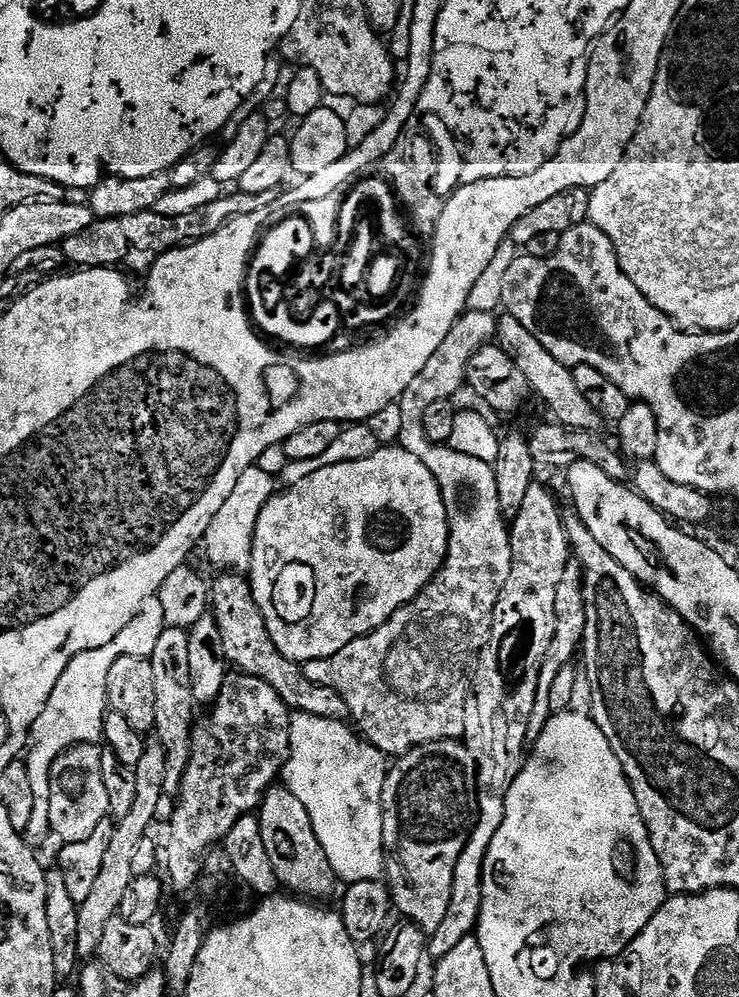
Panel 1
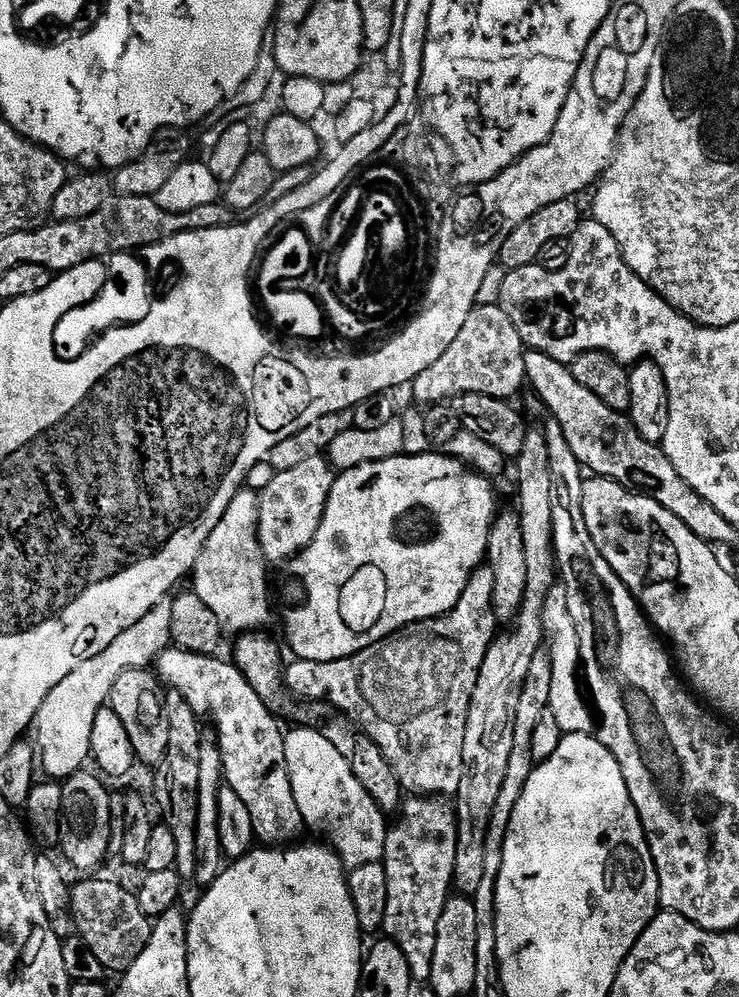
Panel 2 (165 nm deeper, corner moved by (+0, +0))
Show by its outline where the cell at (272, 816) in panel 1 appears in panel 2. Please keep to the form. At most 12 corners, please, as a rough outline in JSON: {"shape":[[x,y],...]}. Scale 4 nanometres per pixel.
{"shape":[[170,646],[154,671],[216,723],[224,784],[264,846],[306,832],[285,729],[235,663]]}

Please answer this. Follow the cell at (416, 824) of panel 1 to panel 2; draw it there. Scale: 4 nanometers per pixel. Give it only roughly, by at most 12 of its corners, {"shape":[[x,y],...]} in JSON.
{"shape":[[405,799],[388,830],[383,935],[431,981],[456,810]]}

